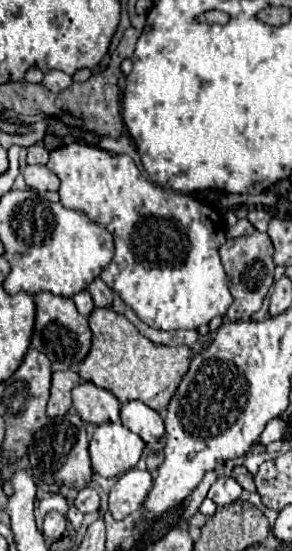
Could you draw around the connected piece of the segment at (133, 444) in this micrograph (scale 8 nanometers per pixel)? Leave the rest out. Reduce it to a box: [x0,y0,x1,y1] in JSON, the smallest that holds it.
[90,423,144,477]

